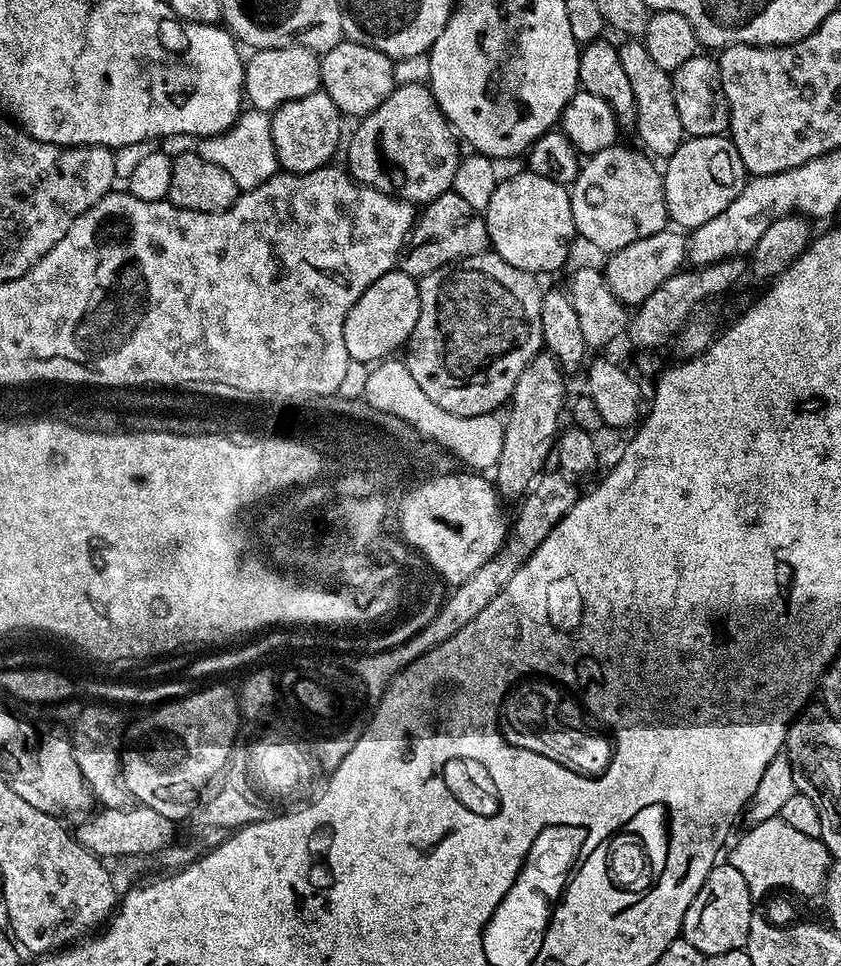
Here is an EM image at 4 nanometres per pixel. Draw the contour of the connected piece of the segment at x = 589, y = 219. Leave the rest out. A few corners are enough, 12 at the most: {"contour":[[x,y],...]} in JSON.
{"contour":[[620,147],[570,185],[574,226],[604,254],[670,224],[661,169]]}

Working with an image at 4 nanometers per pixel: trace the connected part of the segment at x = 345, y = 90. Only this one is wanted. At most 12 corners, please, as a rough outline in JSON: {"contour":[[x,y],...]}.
{"contour":[[345,39],[320,56],[320,87],[345,117],[397,87],[393,59]]}

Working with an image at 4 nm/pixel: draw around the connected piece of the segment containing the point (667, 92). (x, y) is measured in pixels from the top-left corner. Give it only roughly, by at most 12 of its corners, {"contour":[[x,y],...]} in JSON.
{"contour":[[643,39],[619,45],[636,103],[634,132],[653,157],[686,139],[672,77]]}

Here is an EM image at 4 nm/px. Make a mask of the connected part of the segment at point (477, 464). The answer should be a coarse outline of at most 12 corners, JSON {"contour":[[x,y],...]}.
{"contour":[[401,359],[371,367],[372,408],[425,429],[465,469],[495,469],[499,415],[450,414]]}

